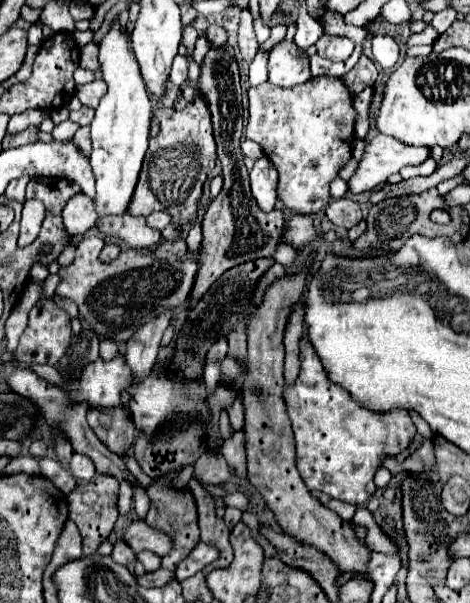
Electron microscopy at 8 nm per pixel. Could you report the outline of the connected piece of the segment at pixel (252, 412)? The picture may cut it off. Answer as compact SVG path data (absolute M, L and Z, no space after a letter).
M306 273L288 275L274 281L264 303L258 307L248 323L248 373L244 385L244 409L246 409L246 453L248 453L248 481L260 491L266 505L276 513L280 527L294 535L302 543L310 543L324 551L340 571L354 571L356 577L366 575L366 561L370 551L356 539L356 533L334 511L326 509L306 487L296 469L296 445L282 401L284 391L284 327L294 303L302 297Z

